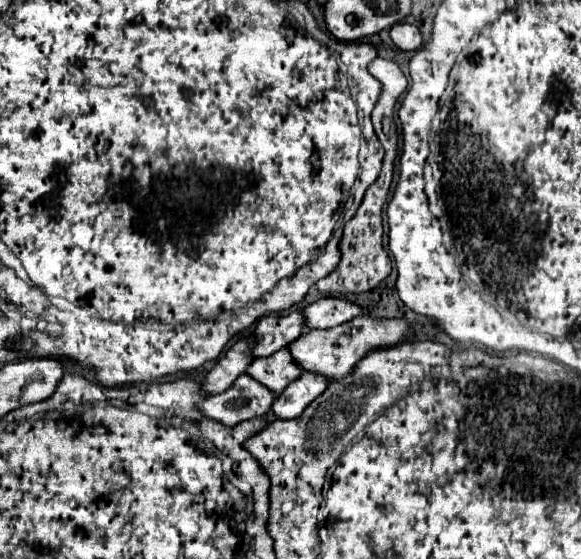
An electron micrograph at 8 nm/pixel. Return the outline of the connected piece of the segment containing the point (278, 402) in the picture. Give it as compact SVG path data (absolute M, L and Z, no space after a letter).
M302 372L298 380L286 386L280 396L276 396L274 406L272 406L276 418L280 420L298 418L304 412L304 408L310 404L310 400L320 396L326 390L326 386L328 382L324 380L322 374Z

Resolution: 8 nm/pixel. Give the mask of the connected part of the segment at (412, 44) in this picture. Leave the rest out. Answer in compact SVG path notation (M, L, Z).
M396 24L390 28L390 38L398 50L416 50L422 44L420 30L414 24Z

